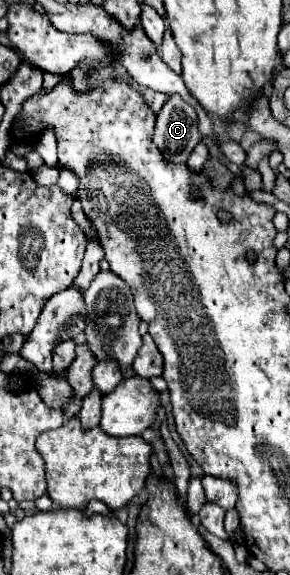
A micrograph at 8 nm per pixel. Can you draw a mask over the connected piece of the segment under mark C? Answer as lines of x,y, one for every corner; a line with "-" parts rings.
170,96
158,112
154,128
154,144
172,164
186,164
194,146
202,140
198,132
198,116
180,96

